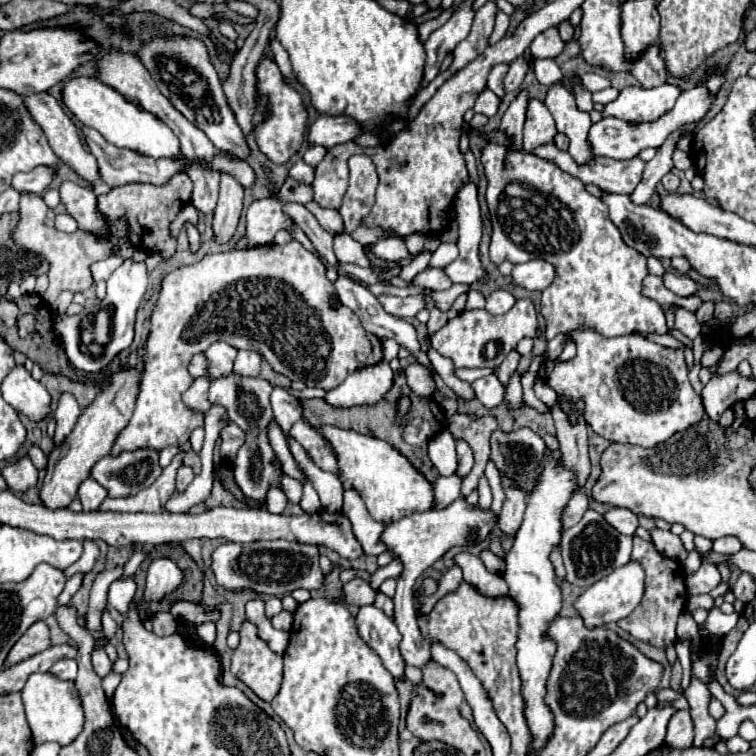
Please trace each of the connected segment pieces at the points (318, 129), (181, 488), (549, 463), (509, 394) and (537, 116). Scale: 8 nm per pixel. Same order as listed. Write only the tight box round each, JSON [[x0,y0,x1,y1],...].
[[307,116,359,148],[175,466,193,492],[503,450,575,750],[505,372,525,410],[523,100,557,154]]

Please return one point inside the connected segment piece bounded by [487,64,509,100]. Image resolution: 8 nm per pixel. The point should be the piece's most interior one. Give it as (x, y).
(495, 82)

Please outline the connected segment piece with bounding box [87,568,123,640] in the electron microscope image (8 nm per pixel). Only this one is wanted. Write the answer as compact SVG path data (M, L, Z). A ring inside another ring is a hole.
M123 568L103 570L97 575L90 591L89 610L87 610L87 628L95 640L103 640L101 616L107 608L107 594L111 583L121 576Z

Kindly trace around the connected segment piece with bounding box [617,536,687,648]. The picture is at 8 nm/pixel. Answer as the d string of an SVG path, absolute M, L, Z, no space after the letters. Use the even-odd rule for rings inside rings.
M633 536L631 560L639 562L645 570L645 594L643 594L637 610L633 610L627 618L619 620L617 626L641 642L647 642L655 648L667 648L677 642L677 634L675 634L677 618L685 612L685 604L687 604L687 588L683 582L685 576L677 564L677 560L671 560L671 558L659 554L651 542L641 540L637 536Z

